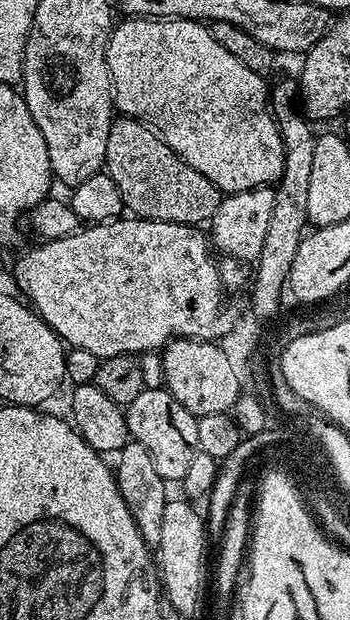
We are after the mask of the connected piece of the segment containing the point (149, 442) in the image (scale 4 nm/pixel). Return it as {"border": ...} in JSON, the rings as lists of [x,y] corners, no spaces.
{"border":[[[164,388],[139,392],[139,396],[135,396],[135,400],[124,407],[124,411],[130,439],[147,448],[155,463],[155,472],[159,472],[166,483],[180,483],[187,476],[192,458],[201,444],[201,427],[197,415],[187,412],[187,408],[183,408],[183,404],[179,404],[179,400],[175,400],[175,396],[171,396]]]}

